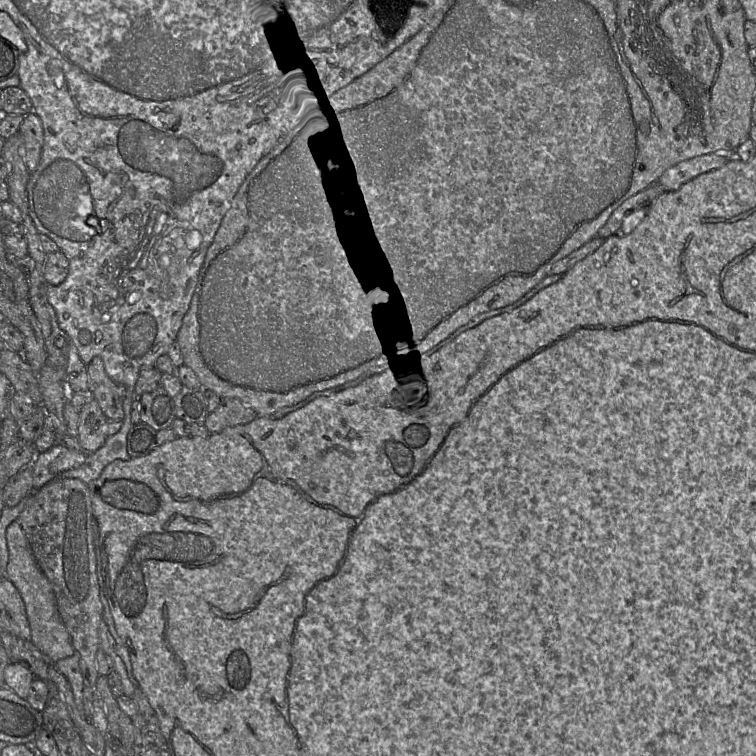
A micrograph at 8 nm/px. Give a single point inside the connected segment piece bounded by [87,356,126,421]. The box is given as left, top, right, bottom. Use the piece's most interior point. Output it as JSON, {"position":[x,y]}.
{"position":[110,396]}

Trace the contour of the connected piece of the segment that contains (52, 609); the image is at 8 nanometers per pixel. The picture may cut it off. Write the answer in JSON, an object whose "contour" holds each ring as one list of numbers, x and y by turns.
{"contour":[[17,520,7,526,6,542,8,547,6,576,16,587,24,602,30,627,30,641,51,662,55,663,62,658,72,656,75,649,69,632,59,616,51,584,38,566,27,537]]}

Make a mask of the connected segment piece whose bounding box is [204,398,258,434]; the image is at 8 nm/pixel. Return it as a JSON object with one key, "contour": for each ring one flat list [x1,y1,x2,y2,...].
{"contour":[[224,398,218,408,207,415,204,425,213,434,227,427,250,423,257,417,253,409,238,399]]}

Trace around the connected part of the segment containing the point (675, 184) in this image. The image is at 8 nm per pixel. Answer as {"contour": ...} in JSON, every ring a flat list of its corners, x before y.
{"contour":[[703,154,679,162,668,168,658,179,657,183,666,191,678,190,683,184,695,177,724,166,732,154]]}

